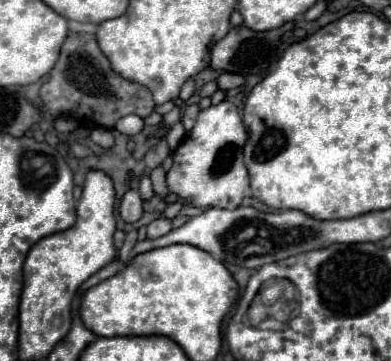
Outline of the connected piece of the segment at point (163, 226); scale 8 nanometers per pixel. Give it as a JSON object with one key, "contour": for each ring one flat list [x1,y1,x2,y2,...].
{"contour":[[161,217,161,219,155,219,147,225,147,239,157,239,157,237,163,237,171,231,171,221]]}

